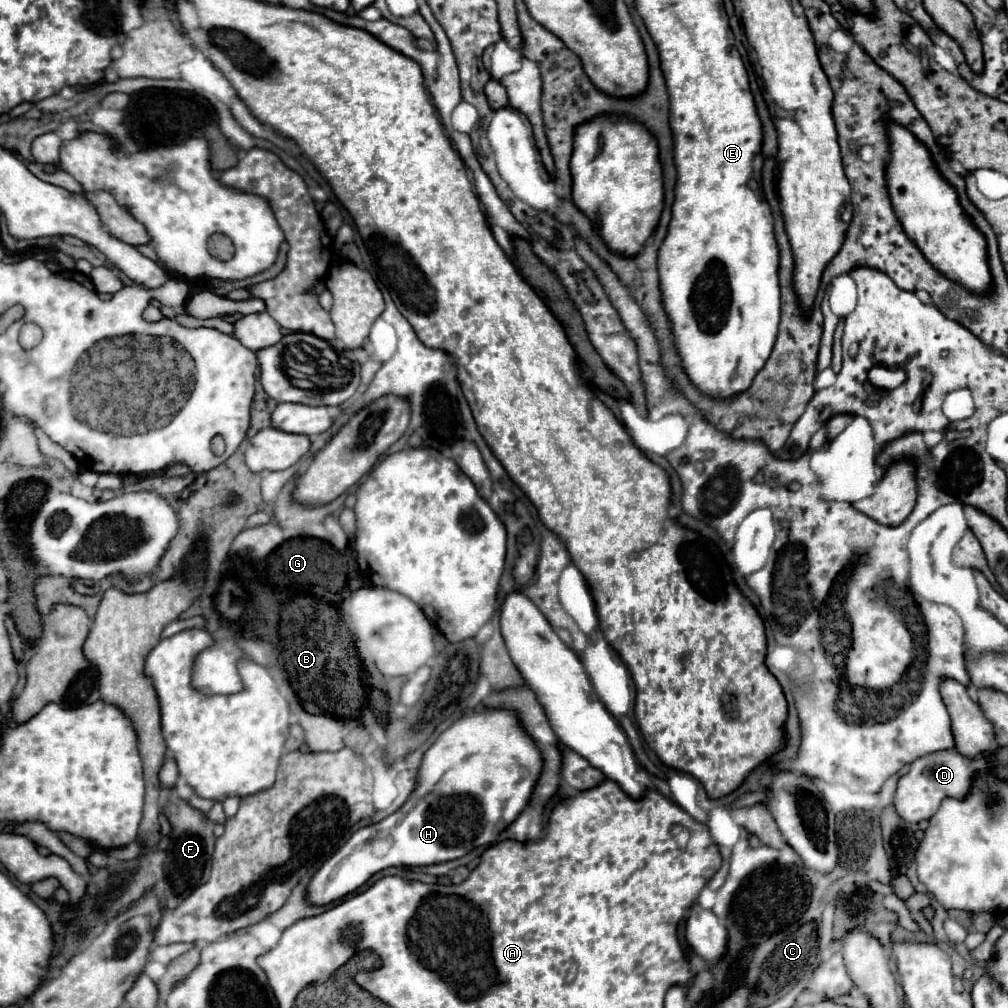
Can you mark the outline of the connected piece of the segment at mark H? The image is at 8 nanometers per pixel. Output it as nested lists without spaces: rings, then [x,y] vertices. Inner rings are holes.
[[[474,710],[458,718],[438,740],[426,750],[416,776],[416,788],[402,808],[388,818],[356,830],[350,840],[340,846],[310,878],[306,886],[306,902],[310,906],[332,904],[346,894],[364,886],[376,872],[392,866],[430,866],[466,856],[470,850],[494,844],[498,834],[528,804],[532,788],[542,768],[542,756],[536,744],[522,730],[518,718],[506,710]]]

